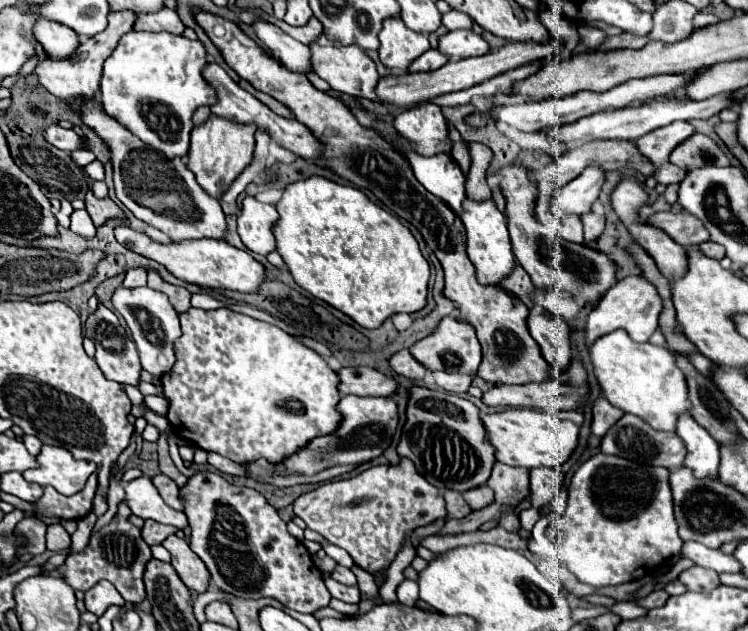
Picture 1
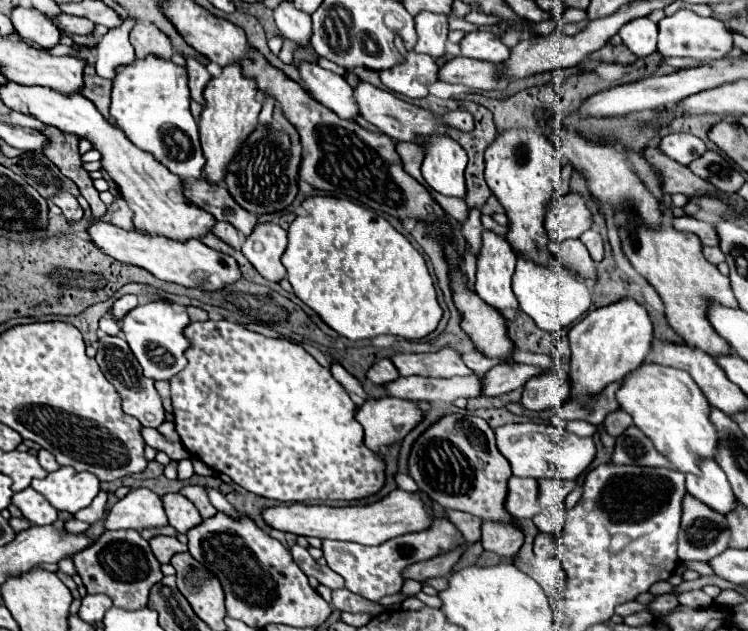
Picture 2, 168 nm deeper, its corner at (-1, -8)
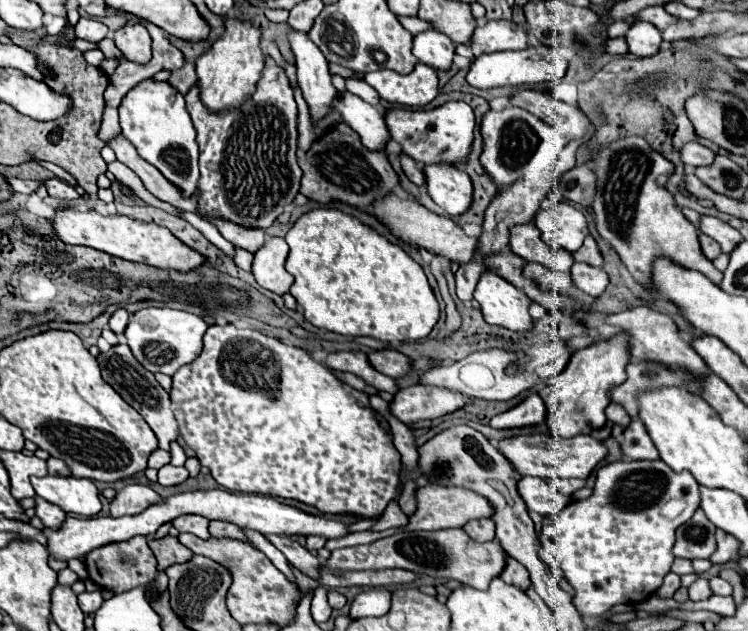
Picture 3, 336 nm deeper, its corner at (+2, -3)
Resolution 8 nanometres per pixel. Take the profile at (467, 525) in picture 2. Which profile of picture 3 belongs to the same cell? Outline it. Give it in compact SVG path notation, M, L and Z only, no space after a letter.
M474 519L462 527L474 541L494 541L494 521L492 519Z

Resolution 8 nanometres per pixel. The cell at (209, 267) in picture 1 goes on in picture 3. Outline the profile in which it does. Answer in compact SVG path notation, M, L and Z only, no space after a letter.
M60 205L56 207L56 215L50 219L50 225L54 235L68 245L86 245L104 251L108 255L134 261L134 263L146 263L158 269L190 271L204 263L204 257L200 253L192 251L182 241L178 241L166 227L160 227L156 223L140 223L124 215L102 215L94 209L76 211L74 207Z

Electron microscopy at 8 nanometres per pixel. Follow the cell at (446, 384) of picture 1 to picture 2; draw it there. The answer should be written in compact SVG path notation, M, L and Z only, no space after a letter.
M497 364L489 372L481 374L483 392L489 396L501 396L505 392L511 392L515 388L521 388L531 376L537 374L535 366L527 364Z

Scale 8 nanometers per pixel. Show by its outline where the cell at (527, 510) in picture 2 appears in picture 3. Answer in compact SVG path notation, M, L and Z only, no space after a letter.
M524 477L518 483L518 491L524 497L526 507L540 515L560 513L560 509L564 509L570 503L570 497L550 489L548 483L538 477Z

